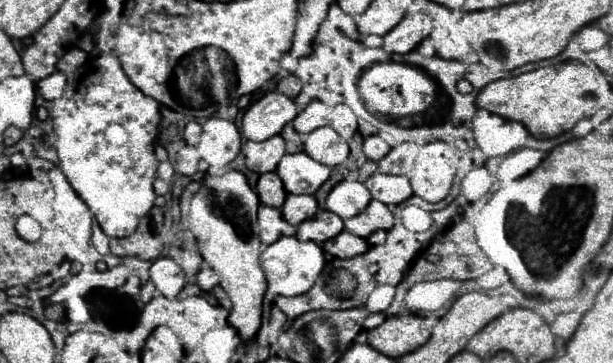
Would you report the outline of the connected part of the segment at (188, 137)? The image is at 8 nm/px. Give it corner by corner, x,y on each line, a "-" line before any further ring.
190,122
190,124
186,124
182,136
184,136
184,140
186,140
188,144
196,146
198,140
200,140
200,130
202,130
202,126
200,126
198,122

